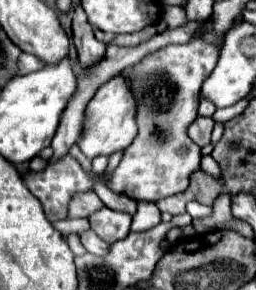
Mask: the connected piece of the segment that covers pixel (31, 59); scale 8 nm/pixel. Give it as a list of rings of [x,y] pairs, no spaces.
[[[22,53],[22,57],[18,57],[18,73],[16,75],[26,75],[26,73],[32,73],[32,71],[38,71],[42,69],[44,63],[40,59],[36,59],[34,55],[28,55],[28,53]]]

